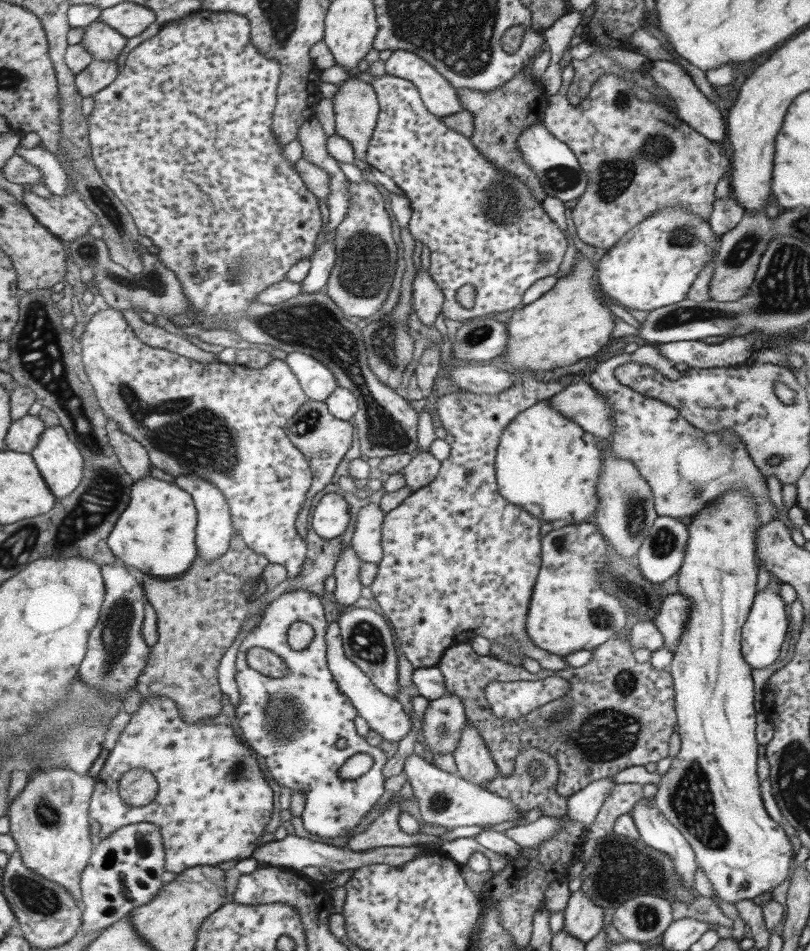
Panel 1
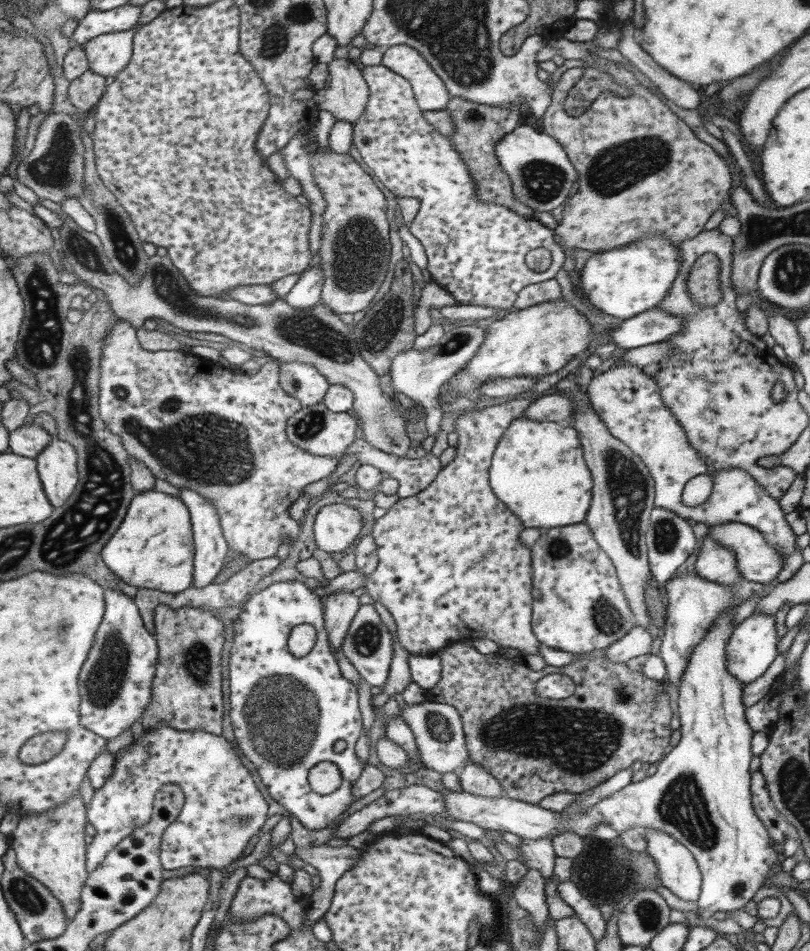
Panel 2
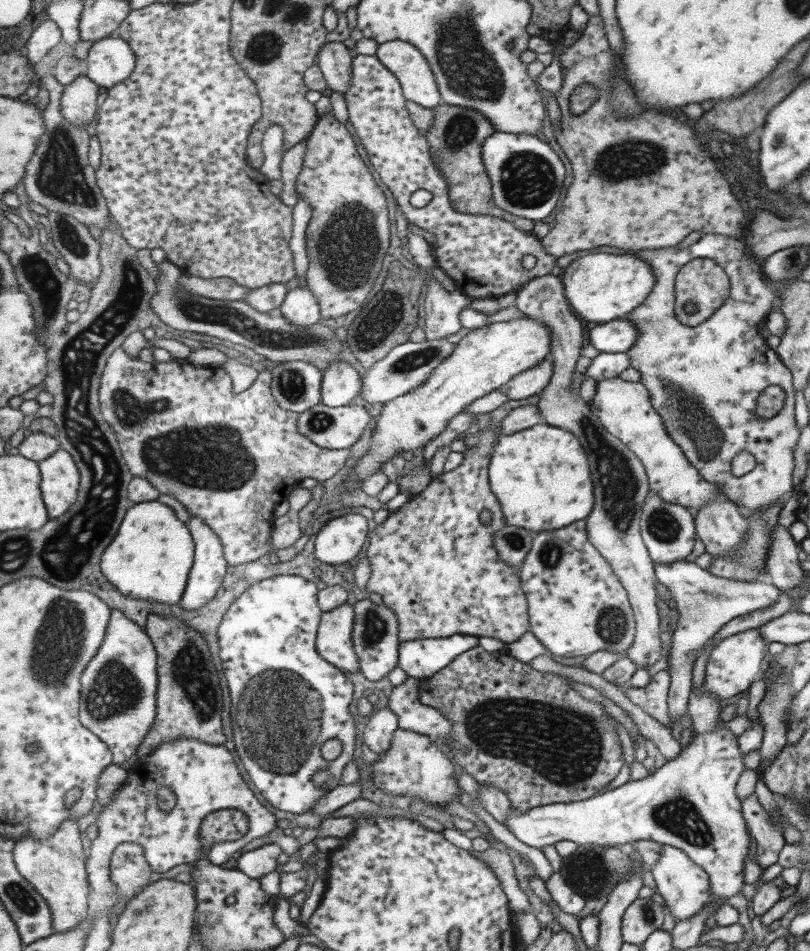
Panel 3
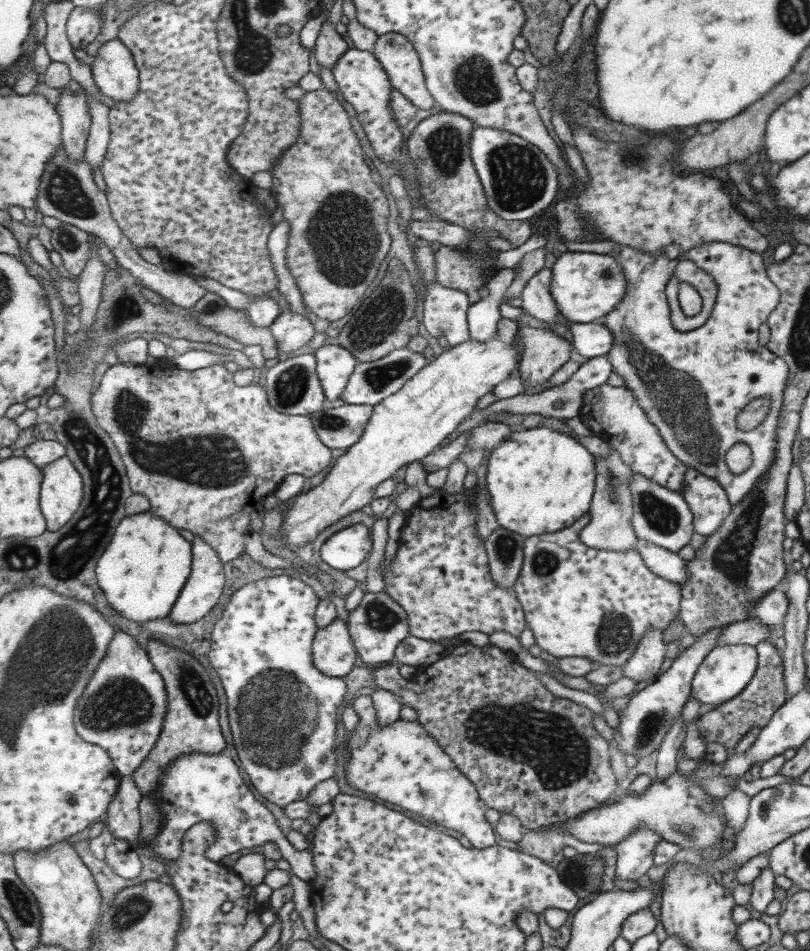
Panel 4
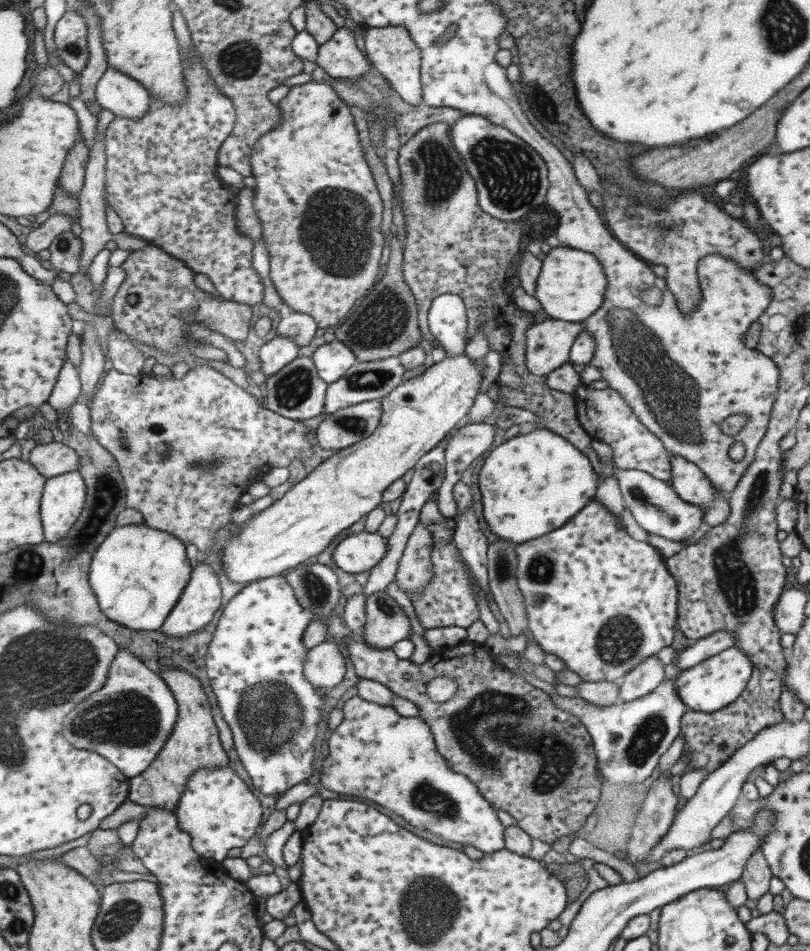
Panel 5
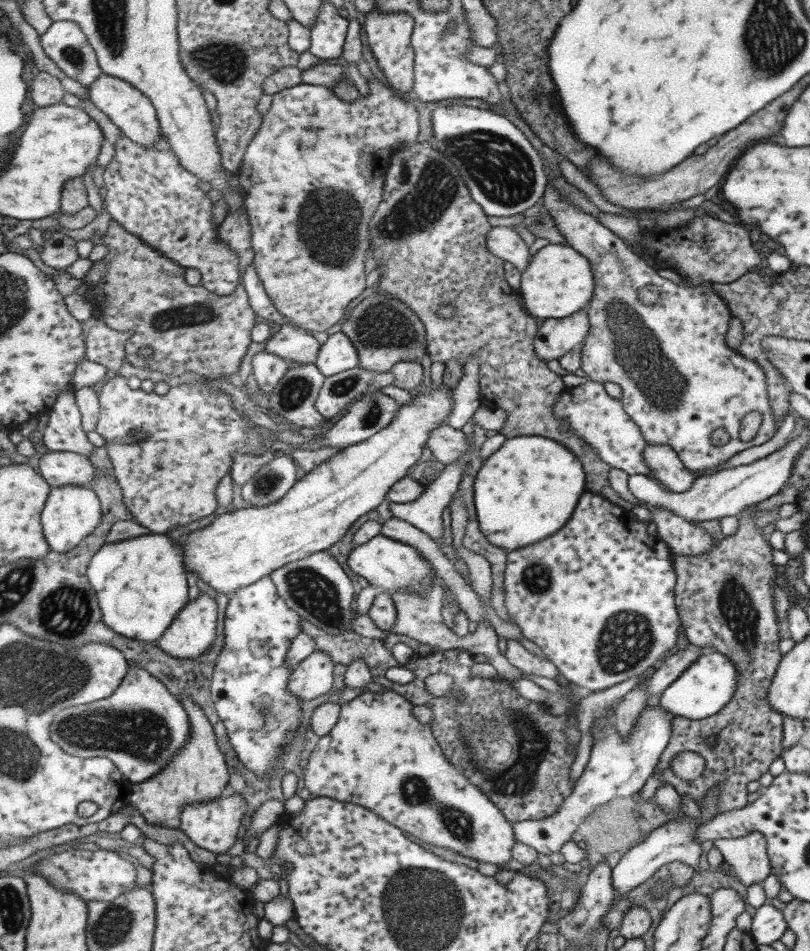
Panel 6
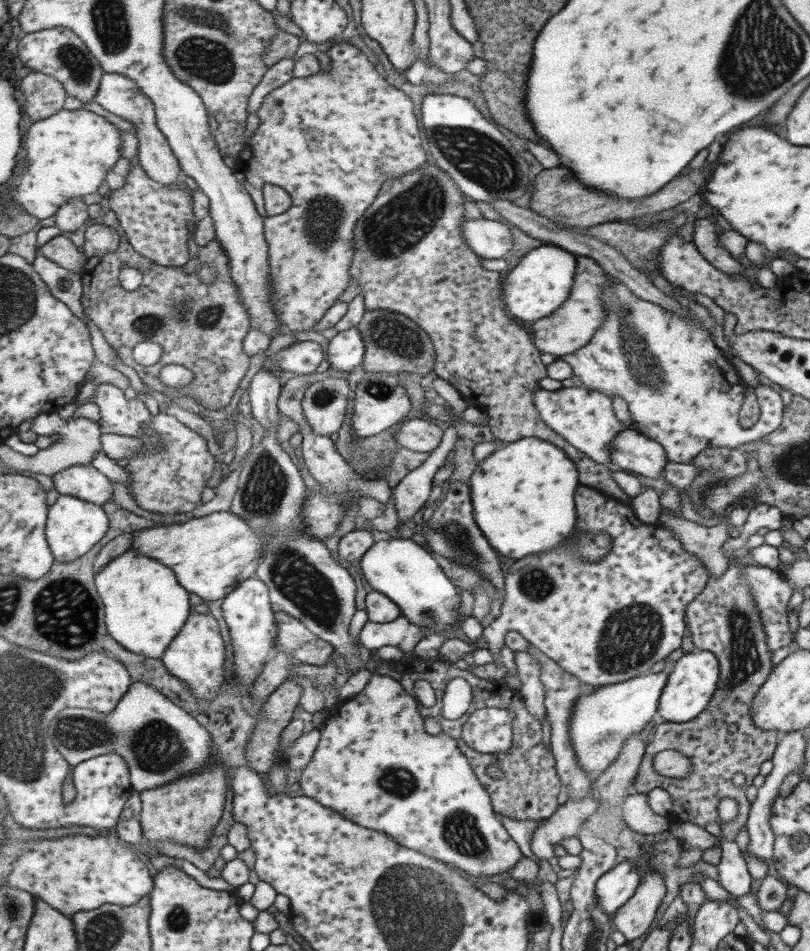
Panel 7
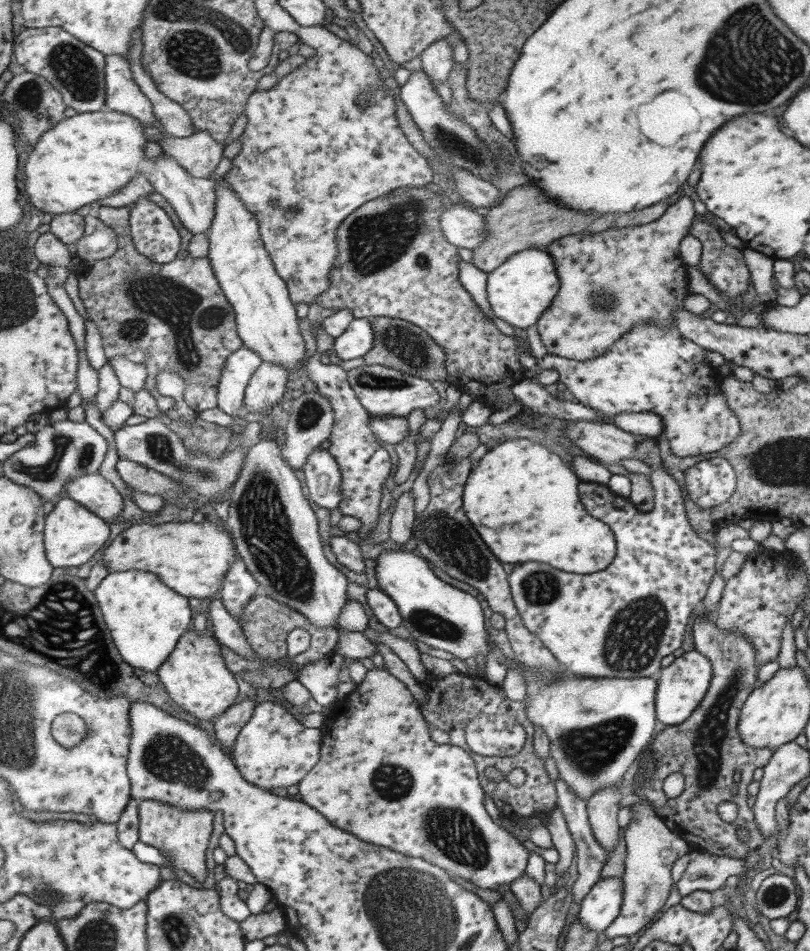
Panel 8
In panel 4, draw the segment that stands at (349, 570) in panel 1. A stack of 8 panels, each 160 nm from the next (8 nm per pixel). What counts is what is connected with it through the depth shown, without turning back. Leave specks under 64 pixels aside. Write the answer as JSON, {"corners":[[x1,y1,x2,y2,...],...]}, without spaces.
{"corners":[[336,618,329,626,319,629,316,634,316,641,314,642,313,657,316,666,319,667,323,674,344,677,347,673,350,673,359,655,348,623]]}

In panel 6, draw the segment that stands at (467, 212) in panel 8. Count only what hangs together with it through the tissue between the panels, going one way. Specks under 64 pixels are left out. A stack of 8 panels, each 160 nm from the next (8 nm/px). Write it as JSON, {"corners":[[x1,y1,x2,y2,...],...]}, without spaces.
{"corners":[[505,226,491,227,487,234,487,249,504,261,511,262,520,272,527,266,530,256,527,246,513,229]]}

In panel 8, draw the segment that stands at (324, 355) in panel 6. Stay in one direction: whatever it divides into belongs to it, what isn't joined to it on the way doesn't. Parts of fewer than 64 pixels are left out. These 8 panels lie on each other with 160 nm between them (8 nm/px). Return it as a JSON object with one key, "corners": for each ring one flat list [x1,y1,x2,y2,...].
{"corners":[[353,318,341,335,333,339,333,349,343,361,363,358,375,342,373,318]]}

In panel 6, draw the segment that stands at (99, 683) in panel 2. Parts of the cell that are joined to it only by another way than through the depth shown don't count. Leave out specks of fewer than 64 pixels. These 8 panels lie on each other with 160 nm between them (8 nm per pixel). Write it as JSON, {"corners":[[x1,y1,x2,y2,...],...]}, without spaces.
{"corners":[[130,666,128,676,112,697,62,710,53,722,54,741,83,759,110,758,132,784,157,776,178,755,192,735,184,703,144,667]]}

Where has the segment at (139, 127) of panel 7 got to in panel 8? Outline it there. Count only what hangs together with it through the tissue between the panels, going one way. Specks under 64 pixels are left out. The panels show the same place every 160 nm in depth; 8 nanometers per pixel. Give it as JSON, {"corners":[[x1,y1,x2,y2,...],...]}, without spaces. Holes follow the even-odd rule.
{"corners":[[106,56,106,59,108,98,105,109,124,112,138,118,143,124,160,126,151,100,135,84,128,60,123,56],[164,153,162,157,153,158,152,161,155,164,155,170,151,175,147,175,147,178,154,188,153,192,162,194,169,201,169,204,175,209,176,216,193,236,209,232,216,217,218,201,216,186,220,178,223,178,232,167,232,160,223,157,217,170,208,179,195,178,177,162,177,159]]}

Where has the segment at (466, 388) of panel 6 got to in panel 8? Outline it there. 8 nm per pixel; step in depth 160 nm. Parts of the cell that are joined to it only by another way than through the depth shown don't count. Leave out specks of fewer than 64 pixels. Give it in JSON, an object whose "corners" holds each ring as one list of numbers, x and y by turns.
{"corners":[[411,491,403,493,396,504,392,517,390,539,397,545,407,544,414,537,414,527,419,518,415,517,415,498]]}

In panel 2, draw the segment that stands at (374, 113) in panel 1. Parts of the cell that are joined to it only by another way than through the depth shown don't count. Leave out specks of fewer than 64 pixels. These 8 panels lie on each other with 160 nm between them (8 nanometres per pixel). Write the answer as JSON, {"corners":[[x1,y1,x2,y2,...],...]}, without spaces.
{"corners":[[335,58,329,64,329,75,329,88,318,89,313,96,317,108,329,112,337,121,346,120,355,126,372,97,363,71,348,58]]}

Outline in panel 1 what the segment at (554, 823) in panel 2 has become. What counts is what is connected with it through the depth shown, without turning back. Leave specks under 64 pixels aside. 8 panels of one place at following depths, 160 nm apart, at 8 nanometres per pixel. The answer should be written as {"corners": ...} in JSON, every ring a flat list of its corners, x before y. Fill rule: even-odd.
{"corners":[[728,490,722,494,714,502,710,502,707,507,703,507,697,515,693,515,691,522,687,528,687,541,685,546,685,553,683,562,679,566,677,572,677,592,686,596,686,601,690,602,690,613,688,622,684,626,684,631,679,637,679,643,673,651,672,660,668,664,666,670,672,676,672,685,674,688,674,711,676,714,677,734,680,738,680,748,672,757,670,767,659,778,657,784,657,792,653,794,653,798,649,798,650,804,654,806,664,817,667,822,670,822,689,843,689,846,694,852,694,861,696,866,701,868,705,878,711,884,713,896,716,900,721,902,730,902,735,904,738,900,751,900,754,896,759,896,763,892,770,892,775,888,786,876,789,866,792,864,794,857,791,849,791,841,784,833,783,827,779,826,769,815,765,812,760,793,757,775,755,774,755,761,757,760,757,741,754,735,754,728,756,727,757,713,753,709,753,683,751,681,751,668,745,664,745,660,741,657,741,629,748,615,750,606,753,602,753,597,757,592,757,574,758,566,757,549,755,549,755,542,757,542,757,528,761,528,761,523,757,519,757,512,755,512,755,504,752,498,742,490],[417,751,404,762,404,772,414,796,418,800,420,814,427,823,447,829,459,826,493,826,501,822,516,822,522,812,508,799,483,790,456,773,447,773,423,759]]}

